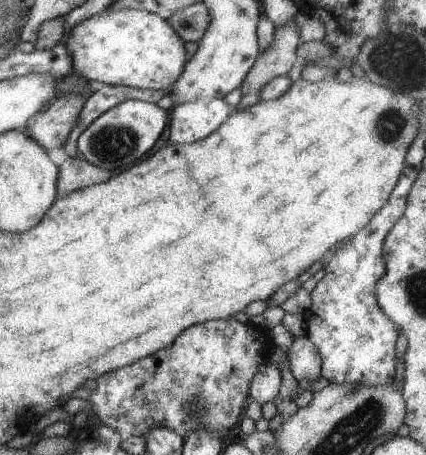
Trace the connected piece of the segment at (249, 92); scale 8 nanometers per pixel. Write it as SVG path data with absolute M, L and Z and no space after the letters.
M291 19L287 26L275 30L273 42L257 56L241 81L241 96L235 105L237 111L259 101L262 88L273 77L285 75L298 62L294 50L301 41L297 29L294 27L294 21Z

